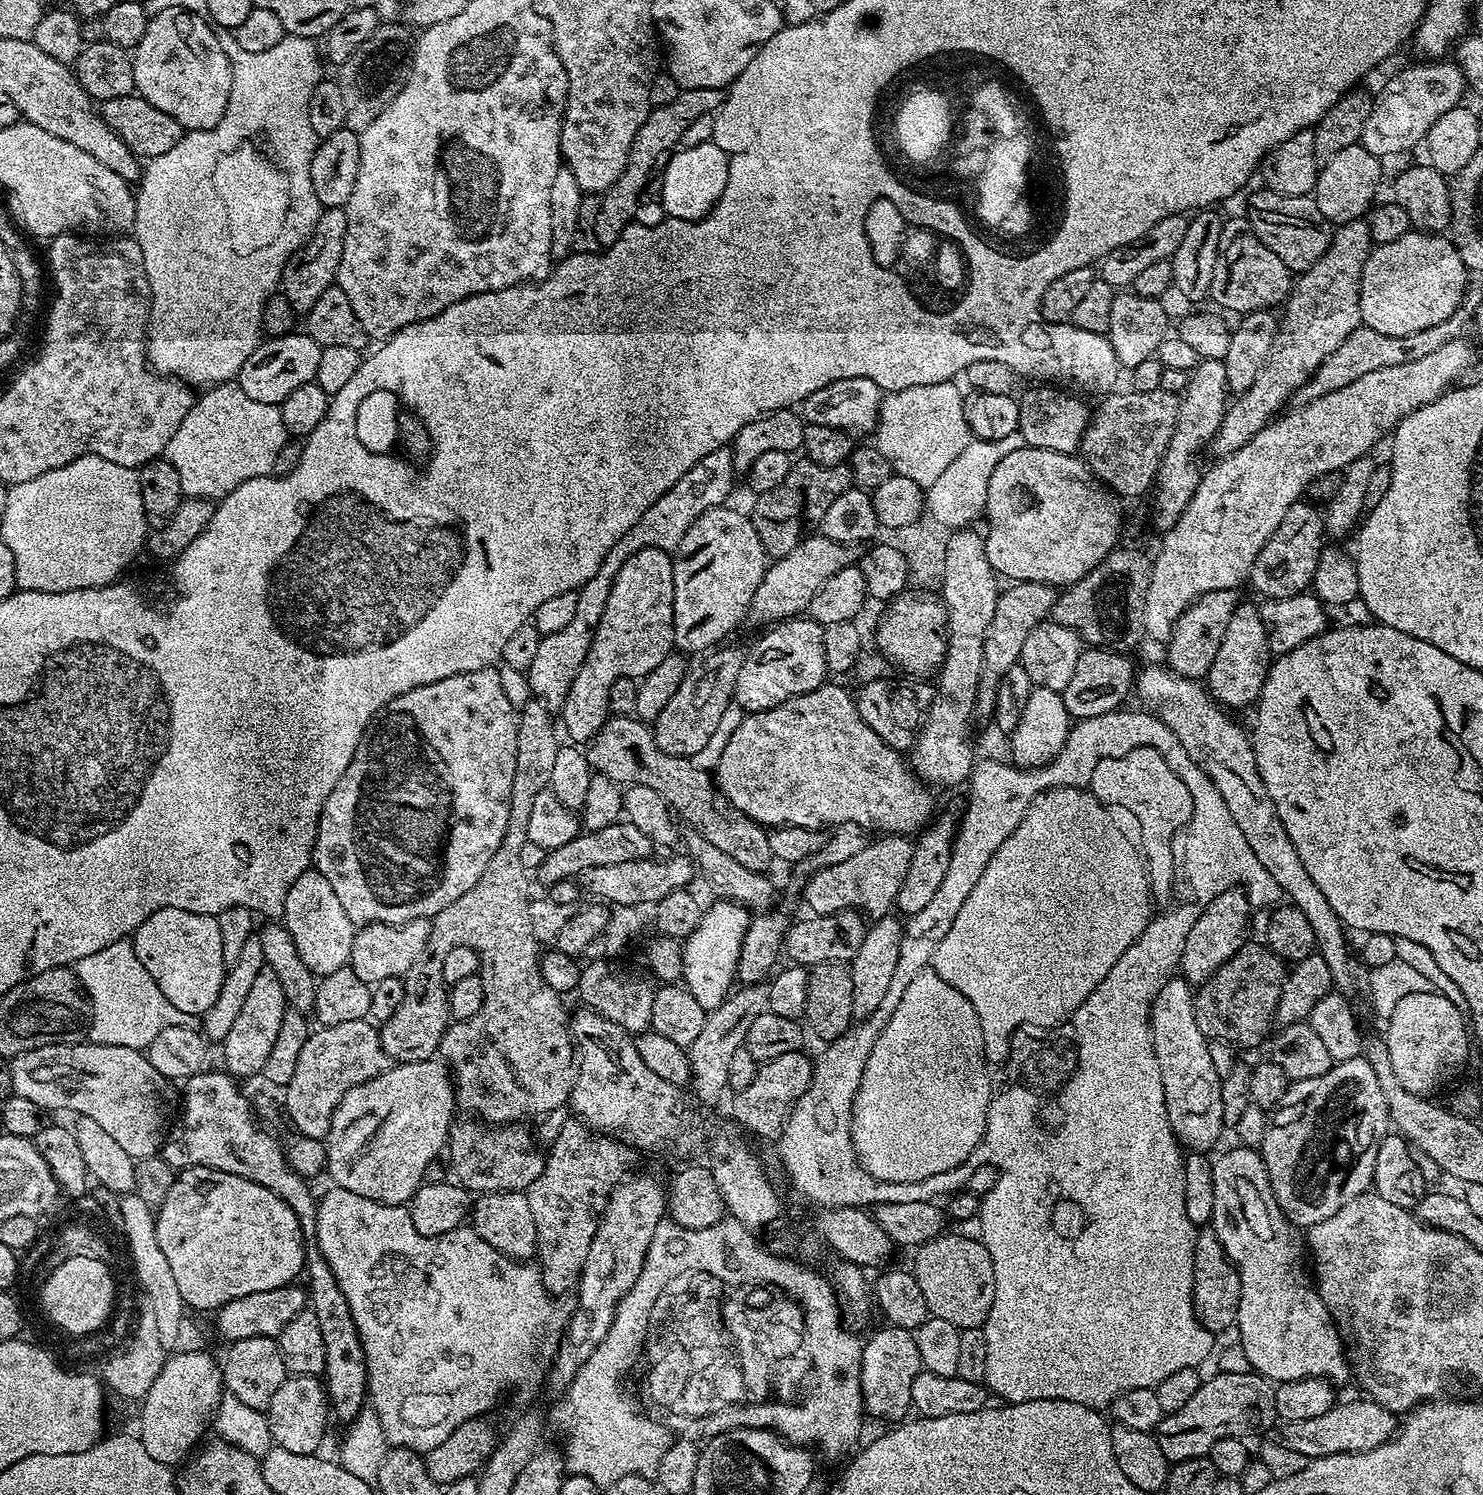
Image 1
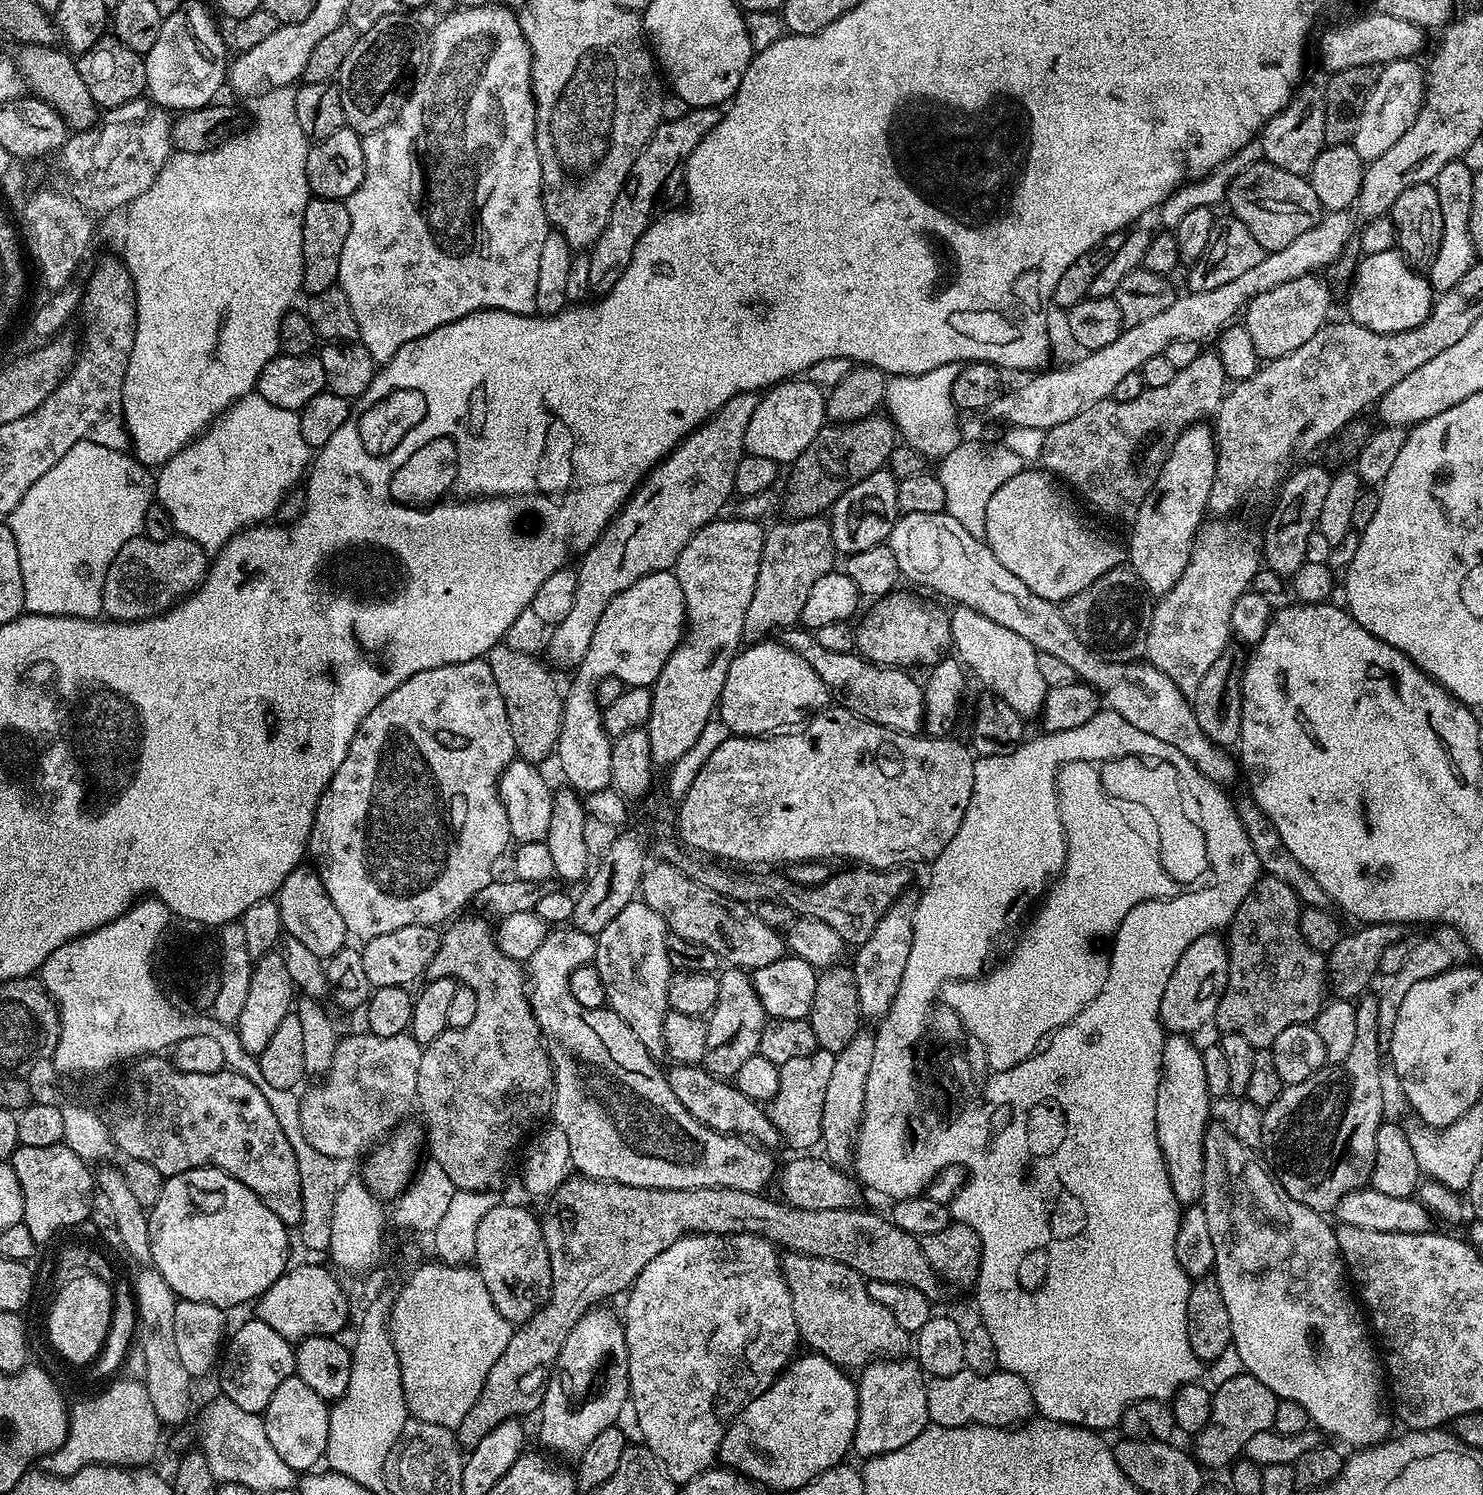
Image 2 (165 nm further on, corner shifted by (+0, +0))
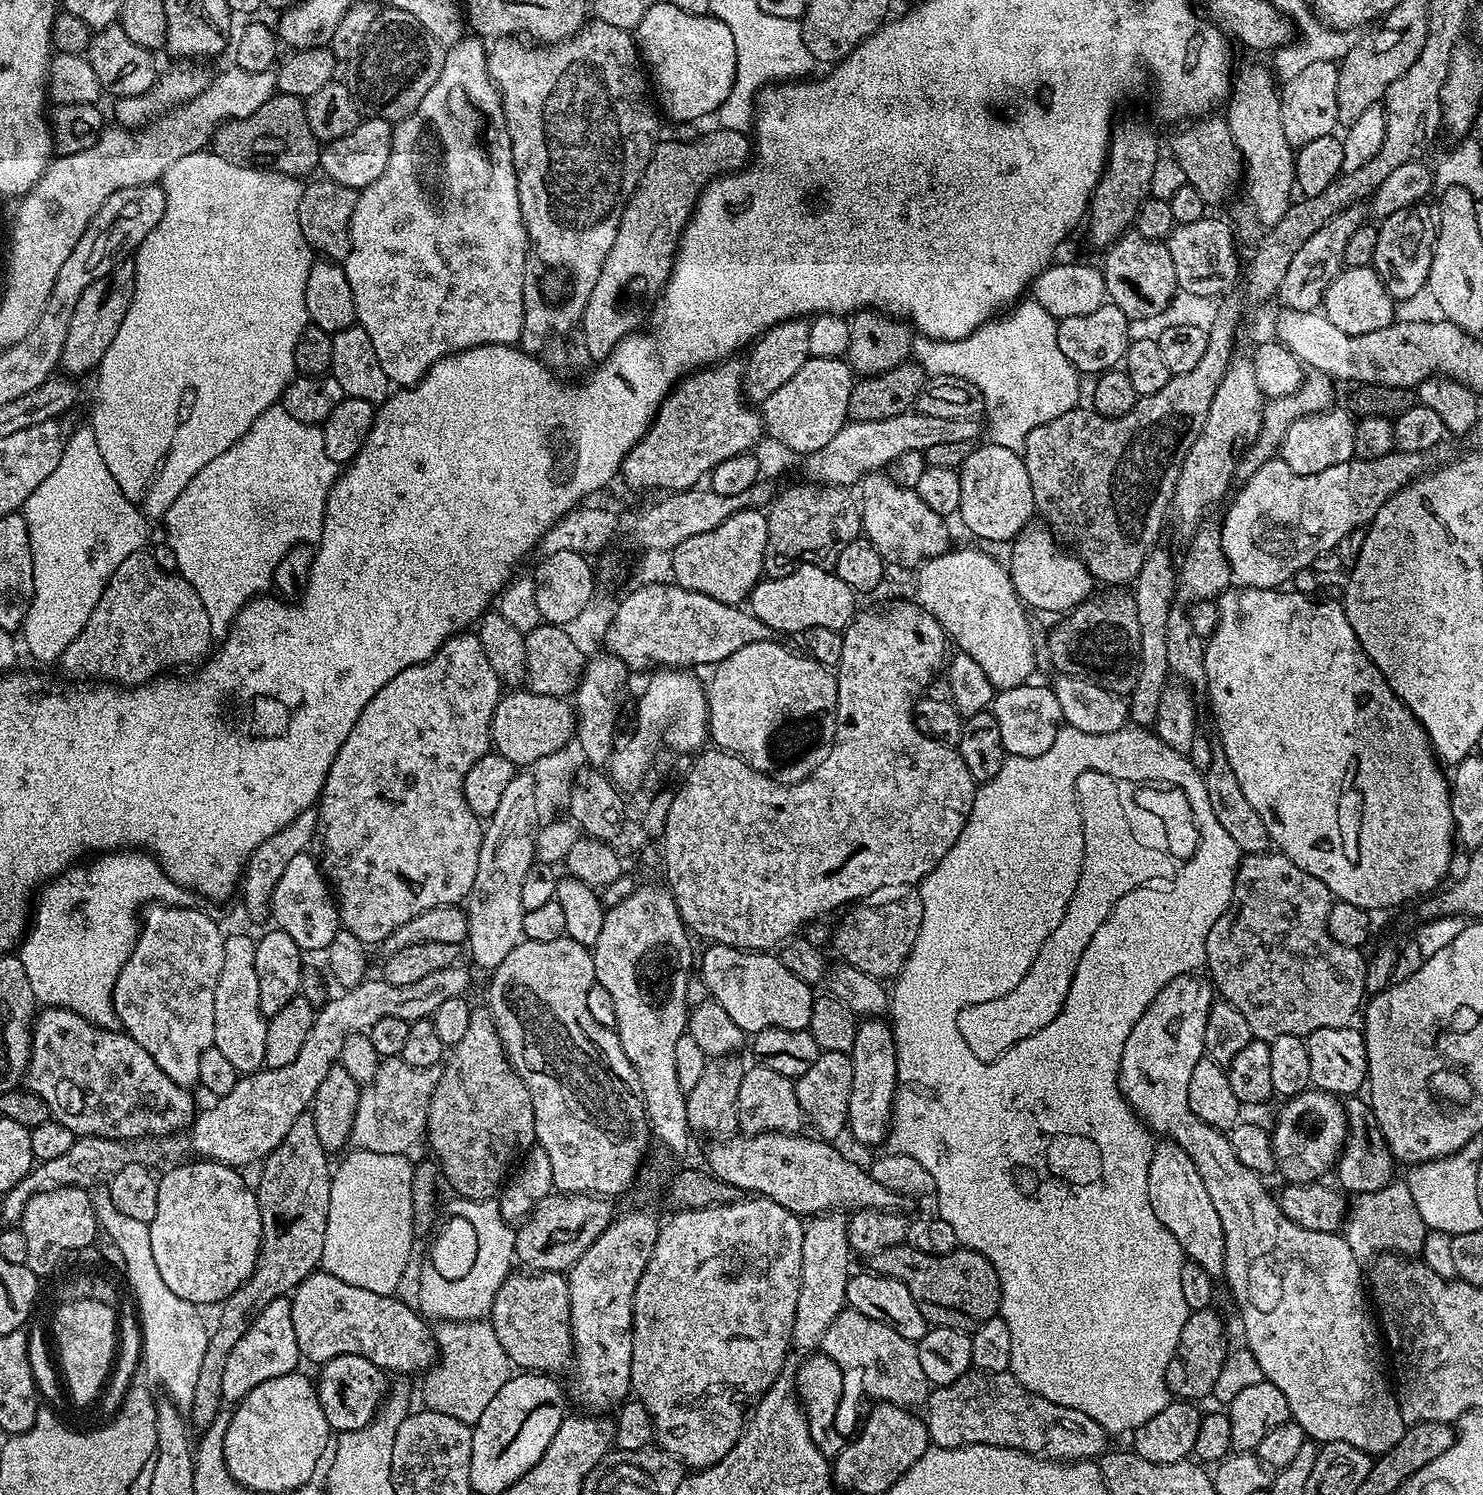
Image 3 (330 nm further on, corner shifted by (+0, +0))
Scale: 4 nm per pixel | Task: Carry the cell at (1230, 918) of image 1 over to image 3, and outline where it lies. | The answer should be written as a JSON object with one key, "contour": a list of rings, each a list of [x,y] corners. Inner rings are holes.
{"contour":[[[1189,974],[1186,976],[1179,976],[1174,978],[1172,984],[1168,984],[1162,989],[1159,994],[1154,998],[1154,1002],[1150,1002],[1150,1006],[1142,1014],[1142,1018],[1138,1018],[1138,1022],[1134,1026],[1134,1030],[1130,1030],[1130,1038],[1126,1038],[1126,1046],[1122,1046],[1122,1058],[1120,1059],[1120,1075],[1118,1077],[1120,1081],[1120,1093],[1128,1099],[1129,1104],[1131,1104],[1133,1110],[1136,1111],[1137,1116],[1148,1125],[1149,1129],[1157,1137],[1167,1138],[1172,1140],[1178,1146],[1182,1146],[1182,1150],[1186,1150],[1186,1154],[1190,1154],[1190,1158],[1194,1158],[1194,1166],[1198,1166],[1198,1174],[1202,1174],[1202,1182],[1206,1182],[1206,1190],[1210,1194],[1210,1202],[1214,1202],[1214,1206],[1218,1208],[1218,1219],[1222,1222],[1222,1234],[1224,1235],[1224,1241],[1226,1242],[1226,1254],[1224,1255],[1224,1270],[1222,1273],[1223,1280],[1228,1282],[1228,1288],[1232,1291],[1232,1300],[1236,1303],[1236,1308],[1240,1311],[1240,1324],[1244,1327],[1244,1340],[1246,1348],[1252,1352],[1254,1358],[1257,1359],[1258,1366],[1261,1367],[1261,1372],[1264,1375],[1264,1379],[1270,1381],[1274,1386],[1278,1386],[1278,1390],[1282,1390],[1283,1396],[1286,1397],[1286,1406],[1288,1407],[1288,1415],[1291,1419],[1298,1422],[1298,1426],[1302,1426],[1305,1437],[1309,1441],[1319,1442],[1320,1444],[1329,1444],[1330,1442],[1350,1442],[1350,1446],[1358,1446],[1358,1450],[1367,1452],[1369,1454],[1381,1454],[1390,1450],[1392,1446],[1400,1438],[1402,1438],[1406,1425],[1402,1414],[1400,1413],[1400,1407],[1396,1401],[1394,1395],[1393,1385],[1390,1383],[1390,1376],[1384,1373],[1384,1356],[1386,1357],[1386,1348],[1382,1343],[1382,1333],[1378,1327],[1377,1317],[1374,1315],[1373,1309],[1370,1307],[1369,1297],[1366,1295],[1366,1284],[1362,1279],[1362,1272],[1360,1276],[1360,1266],[1362,1266],[1361,1261],[1356,1258],[1353,1250],[1350,1248],[1350,1244],[1345,1240],[1345,1237],[1341,1235],[1339,1231],[1330,1233],[1320,1233],[1318,1230],[1308,1230],[1305,1226],[1298,1226],[1295,1222],[1291,1221],[1290,1218],[1286,1216],[1280,1209],[1279,1199],[1274,1198],[1273,1194],[1271,1196],[1268,1193],[1268,1188],[1266,1185],[1265,1177],[1258,1175],[1254,1170],[1250,1170],[1246,1166],[1242,1166],[1242,1162],[1238,1162],[1238,1154],[1234,1154],[1234,1146],[1228,1141],[1227,1135],[1225,1133],[1218,1131],[1214,1126],[1206,1126],[1206,1122],[1202,1122],[1202,1118],[1195,1116],[1190,1109],[1188,1109],[1188,1091],[1190,1090],[1190,1074],[1194,1074],[1194,1066],[1198,1066],[1198,1062],[1205,1059],[1206,1053],[1204,1051],[1204,1039],[1206,1038],[1206,1018],[1210,1014],[1210,1006],[1214,1003],[1214,985],[1207,975],[1204,974]]]}

